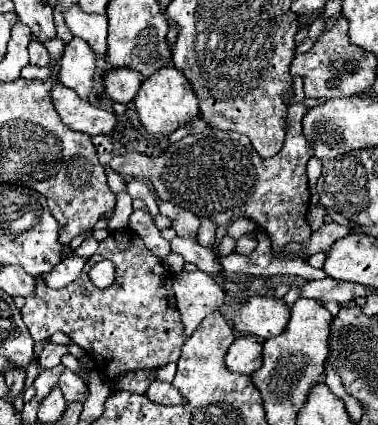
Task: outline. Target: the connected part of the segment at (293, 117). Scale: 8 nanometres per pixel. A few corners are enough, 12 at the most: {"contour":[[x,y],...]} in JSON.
{"contour":[[291,104],[277,156],[209,128],[159,156],[113,156],[161,202],[249,218],[279,260],[307,244],[313,148]]}

